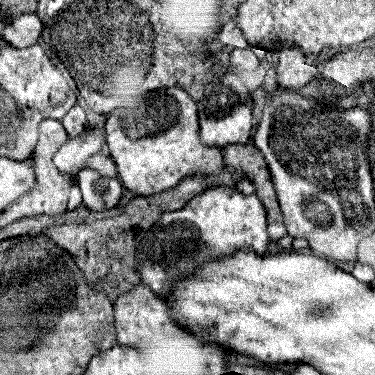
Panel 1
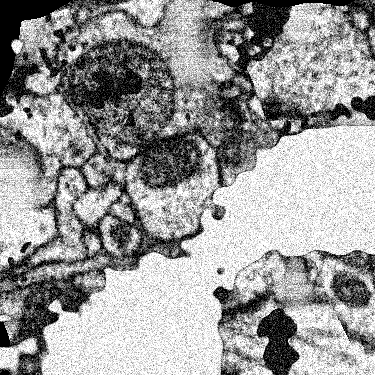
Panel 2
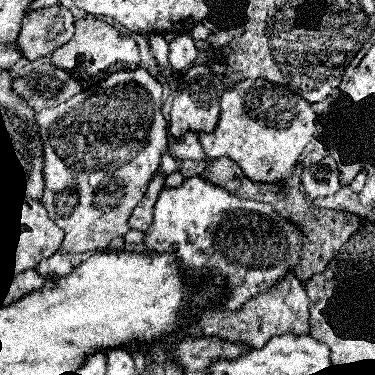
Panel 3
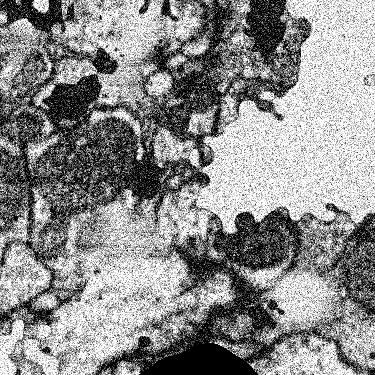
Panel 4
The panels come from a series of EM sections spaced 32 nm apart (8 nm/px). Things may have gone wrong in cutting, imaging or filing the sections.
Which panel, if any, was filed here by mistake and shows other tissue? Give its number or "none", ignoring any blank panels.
none

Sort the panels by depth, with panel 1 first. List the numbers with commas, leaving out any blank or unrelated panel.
1, 2, 4, 3

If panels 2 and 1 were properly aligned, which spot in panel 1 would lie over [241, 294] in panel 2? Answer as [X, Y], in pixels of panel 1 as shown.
[220, 247]

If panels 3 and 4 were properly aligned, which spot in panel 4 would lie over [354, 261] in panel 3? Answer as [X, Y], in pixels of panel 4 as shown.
[358, 256]

